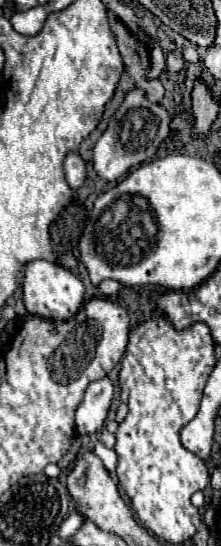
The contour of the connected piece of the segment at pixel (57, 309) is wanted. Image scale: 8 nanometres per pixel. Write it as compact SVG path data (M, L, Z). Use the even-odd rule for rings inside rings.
M32 260L26 264L24 282L22 282L22 298L28 314L42 316L48 320L70 320L80 310L84 300L84 284L70 270L58 266L48 260Z

